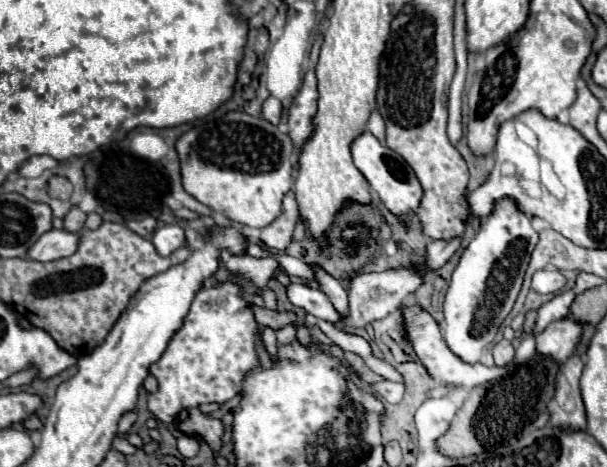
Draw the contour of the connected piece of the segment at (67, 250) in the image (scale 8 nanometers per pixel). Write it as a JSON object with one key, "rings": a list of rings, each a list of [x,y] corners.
{"rings":[[[49,230],[25,252],[23,258],[37,262],[59,260],[71,256],[77,250],[77,244],[79,244],[77,234],[67,234],[65,230]]]}

